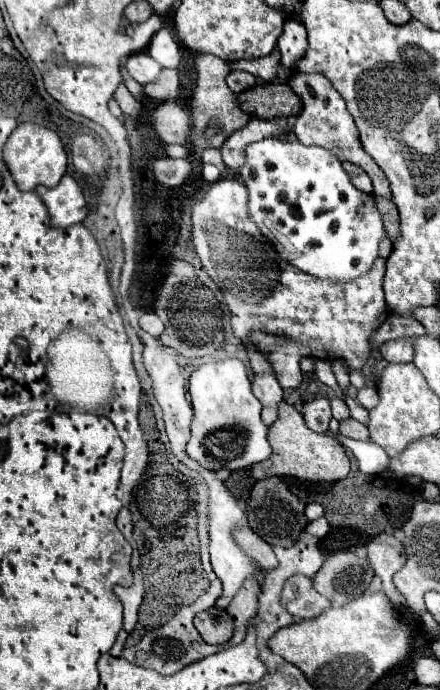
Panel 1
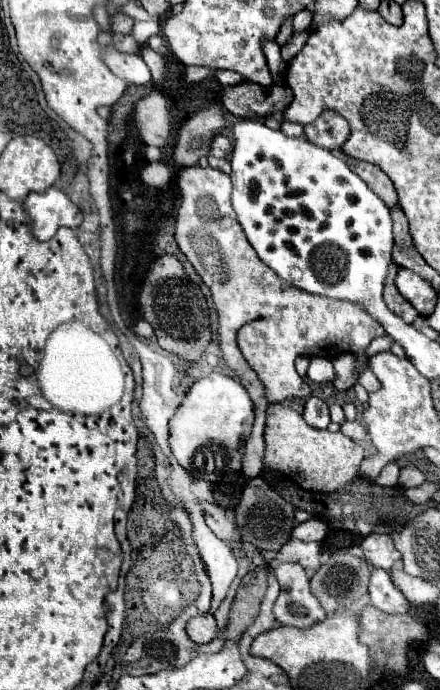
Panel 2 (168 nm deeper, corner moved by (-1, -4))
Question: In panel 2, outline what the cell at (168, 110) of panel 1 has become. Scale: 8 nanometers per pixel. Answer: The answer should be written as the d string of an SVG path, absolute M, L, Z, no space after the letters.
M154 90L146 98L142 98L134 108L134 118L140 130L140 136L148 146L158 146L158 148L166 146L172 130L172 122L170 122L168 104L162 92Z

